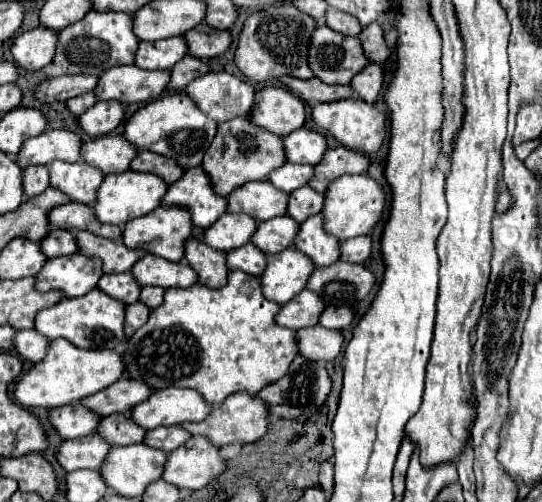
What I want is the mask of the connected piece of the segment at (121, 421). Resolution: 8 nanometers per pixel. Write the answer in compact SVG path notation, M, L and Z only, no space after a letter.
M112 414L100 420L96 434L104 436L108 444L112 446L128 446L138 444L144 438L144 432L140 426L136 426L132 420L128 420L128 414Z

